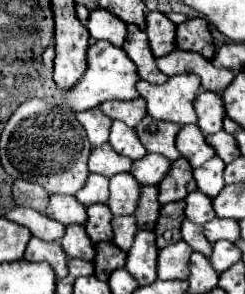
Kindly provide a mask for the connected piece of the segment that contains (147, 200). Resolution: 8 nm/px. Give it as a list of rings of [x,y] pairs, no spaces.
[[[143,187],[141,189],[141,201],[139,201],[139,207],[135,211],[139,229],[145,229],[145,231],[153,231],[155,229],[155,223],[157,223],[157,217],[159,217],[159,209],[161,209],[161,205],[157,201],[157,195],[159,195],[157,187]]]

